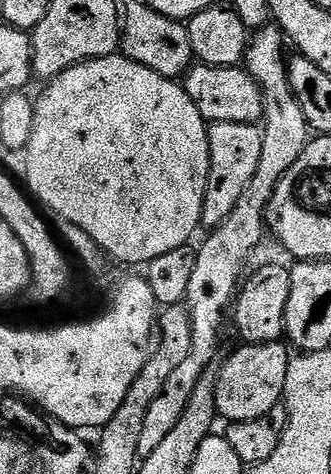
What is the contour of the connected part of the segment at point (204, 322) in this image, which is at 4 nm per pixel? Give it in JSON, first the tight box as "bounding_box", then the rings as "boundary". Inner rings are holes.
{"bounding_box":[138,25,310,457],"boundary":[[[269,25],[259,28],[251,36],[246,56],[246,70],[260,87],[264,97],[264,113],[262,116],[262,157],[258,161],[258,169],[254,177],[250,177],[250,185],[242,197],[238,197],[238,205],[234,205],[234,213],[222,221],[222,225],[211,232],[212,235],[204,244],[199,244],[194,273],[190,277],[190,289],[186,306],[190,317],[190,351],[186,361],[166,377],[166,385],[162,385],[162,393],[154,397],[154,405],[146,409],[146,421],[142,424],[142,434],[138,440],[138,453],[141,457],[154,453],[158,445],[178,425],[178,417],[186,409],[186,405],[198,381],[205,376],[204,366],[211,361],[220,343],[220,330],[224,327],[224,314],[229,314],[234,298],[245,274],[244,266],[252,255],[252,250],[266,236],[266,212],[272,199],[272,191],[278,181],[302,157],[305,147],[310,142],[310,128],[292,88],[288,86],[286,63],[280,54],[286,48],[284,34],[279,27]],[[244,271],[244,272],[243,272]],[[241,274],[241,275],[240,275]]]}

